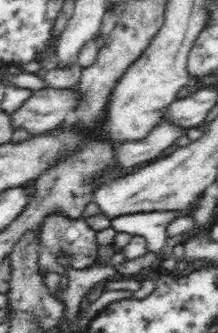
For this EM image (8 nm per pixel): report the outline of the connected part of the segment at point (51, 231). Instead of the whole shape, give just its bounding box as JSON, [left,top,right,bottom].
[38,212,98,276]

